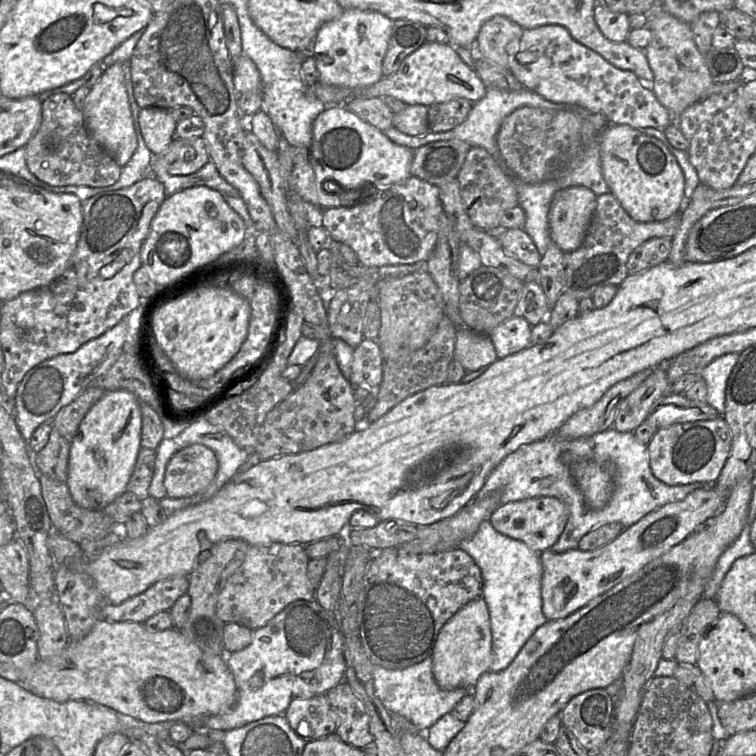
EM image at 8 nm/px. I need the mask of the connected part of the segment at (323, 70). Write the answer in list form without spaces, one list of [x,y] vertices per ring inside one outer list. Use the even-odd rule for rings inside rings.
[[[346,9],[340,17],[323,24],[306,54],[315,58],[318,81],[348,88],[365,88],[377,83],[383,78],[382,62],[393,22],[377,11]]]

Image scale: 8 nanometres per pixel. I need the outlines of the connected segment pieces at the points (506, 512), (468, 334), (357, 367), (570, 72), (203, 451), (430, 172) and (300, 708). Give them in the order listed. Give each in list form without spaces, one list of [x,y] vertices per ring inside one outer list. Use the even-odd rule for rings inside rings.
[[[534,497],[501,504],[491,514],[489,521],[493,528],[510,538],[521,541],[536,552],[549,550],[563,532],[568,519],[565,504],[555,497]]]
[[[461,327],[458,328],[456,336],[454,359],[467,372],[473,372],[481,368],[487,368],[498,357],[493,342],[488,335]]]
[[[363,338],[355,348],[350,382],[354,386],[379,387],[382,381],[382,351],[376,340]]]
[[[561,25],[524,29],[516,58],[514,56],[508,58],[508,68],[515,78],[526,89],[548,101],[578,105],[590,112],[603,115],[611,124],[629,125],[636,129],[657,128],[664,131],[674,122],[672,114],[658,101],[646,83],[633,72],[613,66],[601,55],[574,40],[568,30]]]
[[[193,444],[178,451],[166,466],[166,497],[179,499],[200,493],[211,484],[217,471],[218,460],[209,448]]]
[[[459,139],[423,145],[413,151],[411,176],[440,187],[457,178],[470,148]]]
[[[326,694],[295,699],[285,712],[291,728],[307,742],[335,733],[337,719]]]

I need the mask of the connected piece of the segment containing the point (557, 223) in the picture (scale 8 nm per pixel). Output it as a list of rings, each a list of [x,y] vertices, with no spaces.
[[[584,186],[555,193],[549,210],[552,241],[563,251],[577,250],[583,243],[597,206],[597,196]]]

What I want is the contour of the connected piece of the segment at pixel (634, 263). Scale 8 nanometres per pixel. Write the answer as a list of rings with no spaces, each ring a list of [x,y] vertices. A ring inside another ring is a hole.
[[[652,238],[645,241],[630,254],[627,261],[628,274],[642,273],[667,261],[671,249],[671,238]]]

